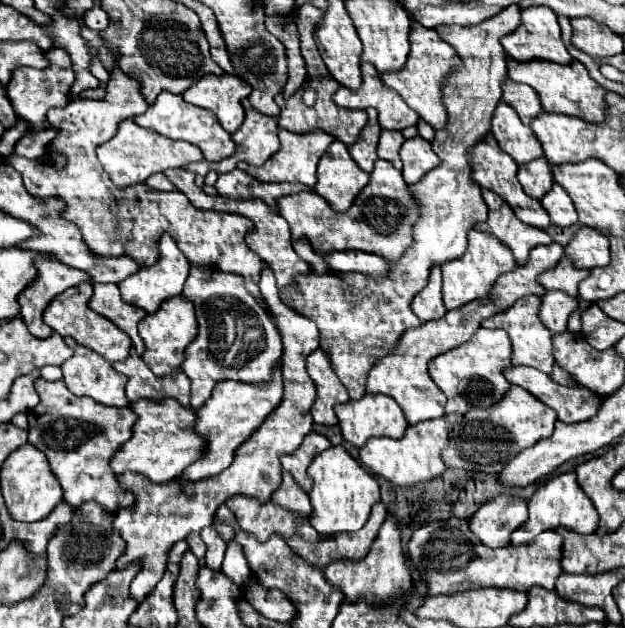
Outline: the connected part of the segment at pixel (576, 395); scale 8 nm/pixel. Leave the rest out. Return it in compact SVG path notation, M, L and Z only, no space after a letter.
M510 367L510 369L504 369L504 377L512 385L524 387L534 397L538 397L542 403L546 403L548 407L552 407L558 413L558 419L564 421L564 423L578 423L578 421L592 419L598 413L598 409L600 409L600 405L604 401L604 395L600 395L600 393L596 393L596 391L584 387L584 385L578 385L578 387L560 385L560 383L552 381L550 375L546 375L542 371L532 371L532 367Z

